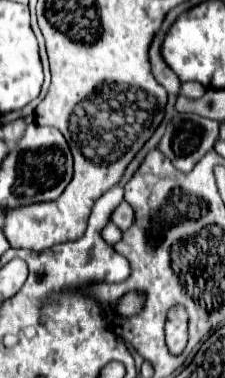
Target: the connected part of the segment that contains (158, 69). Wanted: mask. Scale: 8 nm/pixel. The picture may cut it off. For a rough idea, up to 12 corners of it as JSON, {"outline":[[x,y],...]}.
{"outline":[[158,33],[152,37],[152,75],[168,91],[178,95],[180,79],[160,57]]}

